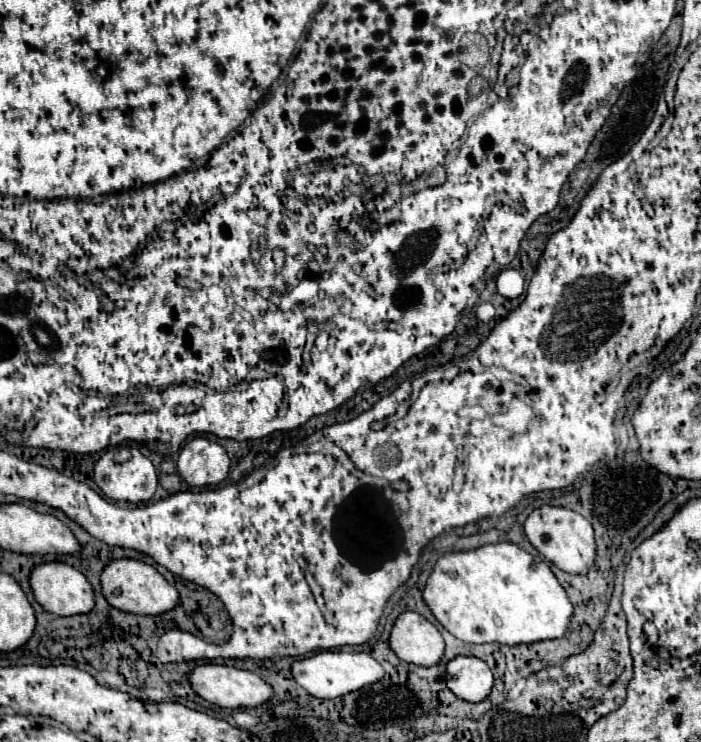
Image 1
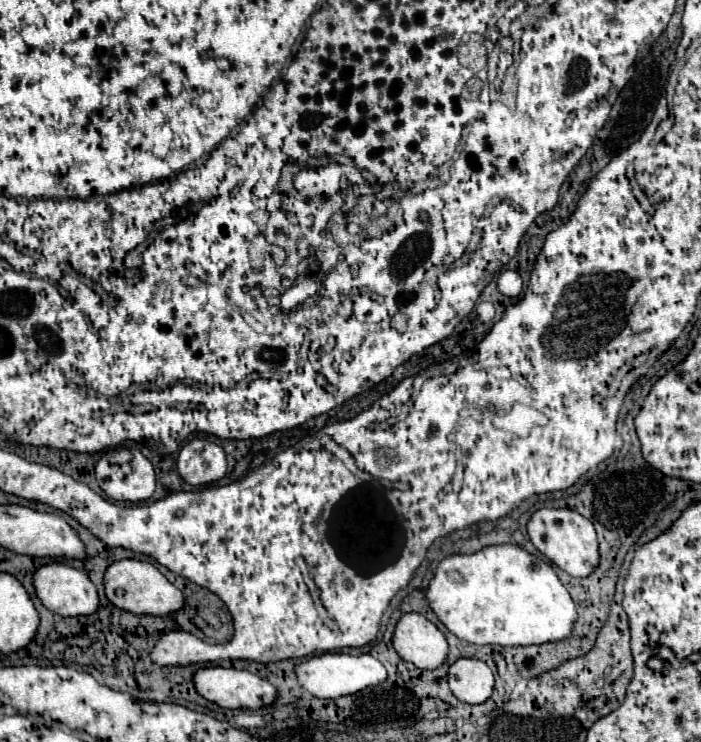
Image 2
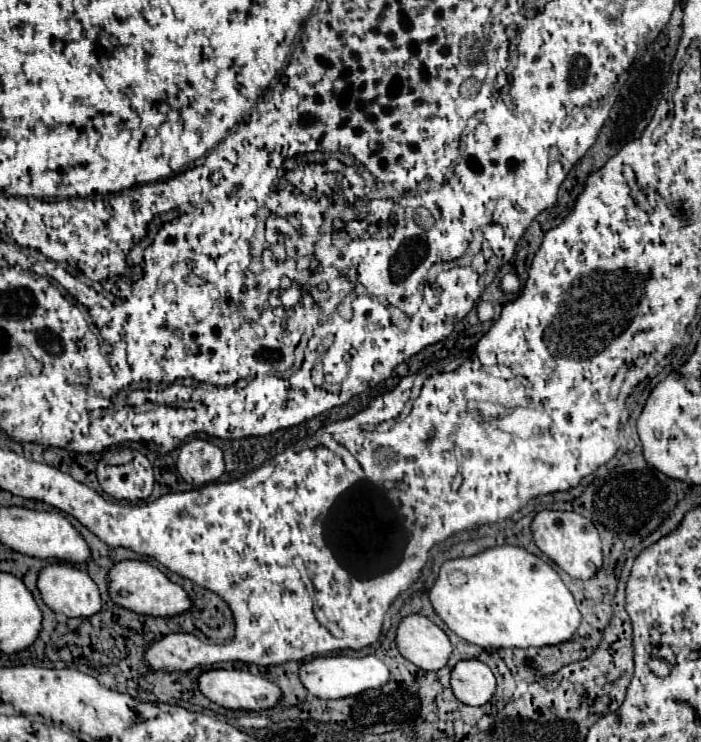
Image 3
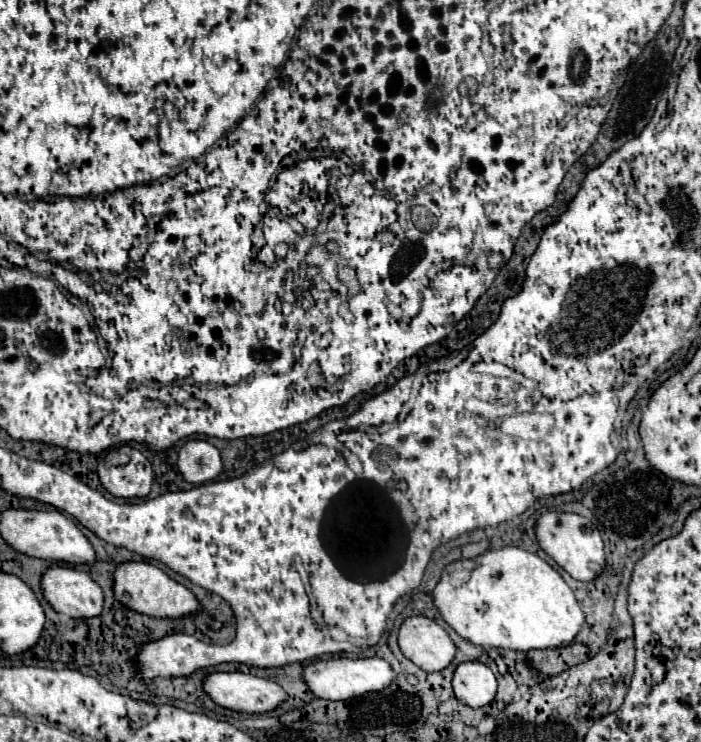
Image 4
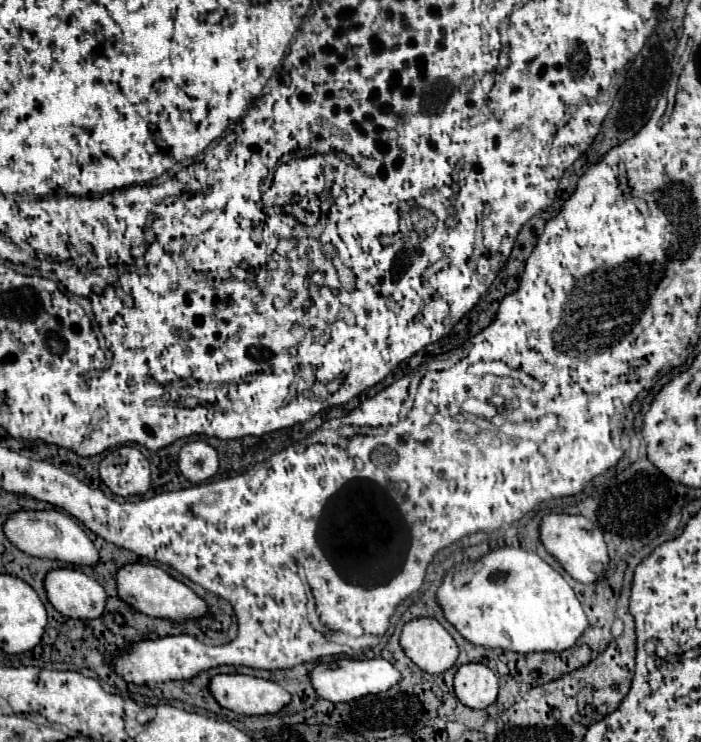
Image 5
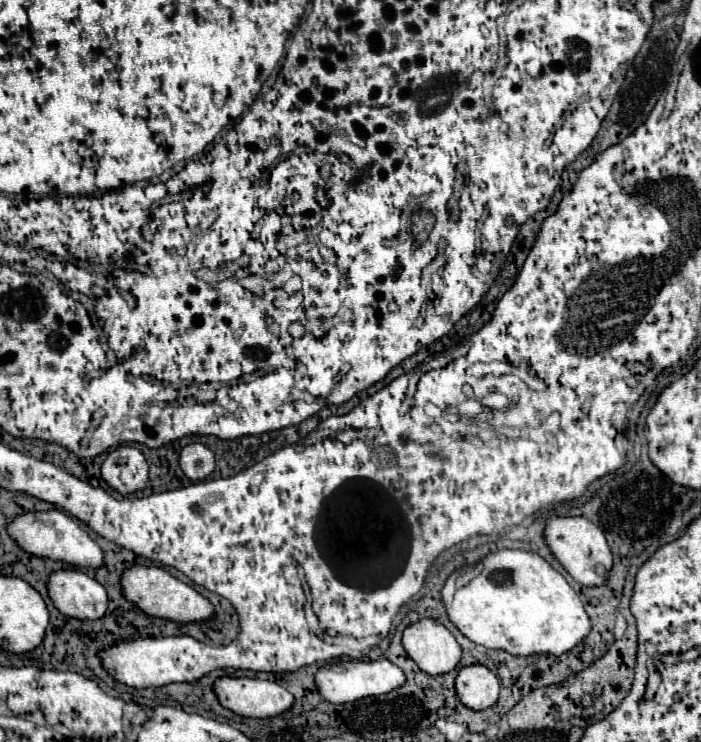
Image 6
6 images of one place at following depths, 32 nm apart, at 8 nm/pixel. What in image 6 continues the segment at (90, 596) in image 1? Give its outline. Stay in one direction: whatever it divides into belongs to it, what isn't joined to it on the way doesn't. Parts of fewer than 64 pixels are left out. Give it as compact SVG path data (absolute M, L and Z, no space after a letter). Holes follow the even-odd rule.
M58 570L48 578L48 596L68 618L98 620L104 616L108 596L102 584L80 570Z

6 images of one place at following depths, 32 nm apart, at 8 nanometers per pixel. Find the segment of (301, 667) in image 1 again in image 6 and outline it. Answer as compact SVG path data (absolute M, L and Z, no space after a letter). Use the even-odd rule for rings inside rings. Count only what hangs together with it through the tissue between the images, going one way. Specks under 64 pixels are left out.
M386 658L370 660L370 662L340 660L336 664L320 666L318 672L316 672L316 688L320 688L320 696L324 696L324 700L334 702L334 704L354 702L354 700L360 700L364 696L386 694L386 692L402 686L404 680L406 680L404 672L398 666L394 666L390 660L386 660Z

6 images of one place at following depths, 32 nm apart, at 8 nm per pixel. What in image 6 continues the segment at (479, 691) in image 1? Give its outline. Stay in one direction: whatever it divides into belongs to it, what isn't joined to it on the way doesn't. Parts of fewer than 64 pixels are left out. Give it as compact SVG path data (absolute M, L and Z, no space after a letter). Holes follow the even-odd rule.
M482 664L462 666L456 676L456 694L472 710L486 710L496 704L500 680Z

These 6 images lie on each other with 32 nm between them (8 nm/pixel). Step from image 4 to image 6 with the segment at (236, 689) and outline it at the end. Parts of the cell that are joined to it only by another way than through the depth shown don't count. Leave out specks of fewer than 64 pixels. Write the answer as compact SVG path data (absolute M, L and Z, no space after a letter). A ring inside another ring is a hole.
M248 676L216 678L214 692L224 708L248 718L276 716L294 704L294 696L284 686Z

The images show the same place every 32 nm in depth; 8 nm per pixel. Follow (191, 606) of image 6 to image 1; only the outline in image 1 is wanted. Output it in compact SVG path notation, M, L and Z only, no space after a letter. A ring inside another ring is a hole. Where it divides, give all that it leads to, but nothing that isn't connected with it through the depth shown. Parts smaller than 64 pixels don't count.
M114 560L110 562L100 576L100 586L106 602L122 612L130 614L162 614L178 604L178 592L170 586L164 576L150 564L140 560Z

